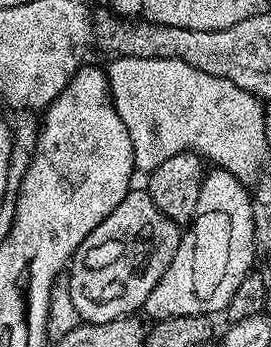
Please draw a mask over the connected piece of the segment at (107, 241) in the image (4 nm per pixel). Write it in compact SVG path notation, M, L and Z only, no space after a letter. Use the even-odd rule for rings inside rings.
M146 191L130 192L120 207L78 245L68 266L70 294L79 318L95 325L137 314L152 295L152 287L168 271L179 240L179 225L157 209Z

